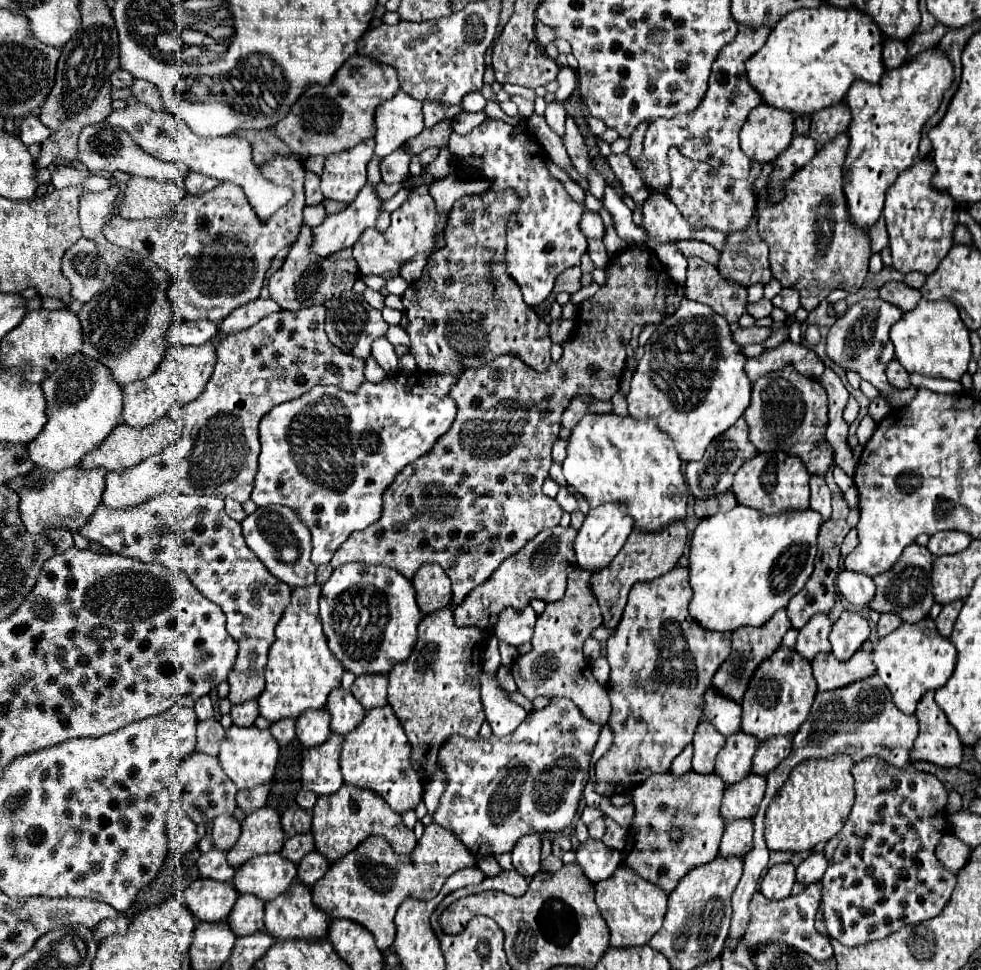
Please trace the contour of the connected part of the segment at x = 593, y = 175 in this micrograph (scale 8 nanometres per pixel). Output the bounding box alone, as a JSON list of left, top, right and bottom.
[589,167,605,201]

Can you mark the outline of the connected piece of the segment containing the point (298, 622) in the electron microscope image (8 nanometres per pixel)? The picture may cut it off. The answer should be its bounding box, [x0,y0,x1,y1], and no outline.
[259,585,343,723]

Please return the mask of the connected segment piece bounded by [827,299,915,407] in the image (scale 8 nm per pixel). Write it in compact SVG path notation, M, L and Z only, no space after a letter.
M861 299L859 303L849 307L847 313L831 325L829 335L827 335L827 357L835 365L843 367L845 371L857 371L861 375L861 379L875 385L881 391L881 395L891 397L897 407L905 405L915 395L915 387L905 389L903 393L895 393L895 389L891 389L891 385L887 385L887 377L885 377L885 367L893 359L893 345L889 339L889 329L893 323L897 323L901 319L901 315L903 313L899 313L899 309L887 305L887 301Z

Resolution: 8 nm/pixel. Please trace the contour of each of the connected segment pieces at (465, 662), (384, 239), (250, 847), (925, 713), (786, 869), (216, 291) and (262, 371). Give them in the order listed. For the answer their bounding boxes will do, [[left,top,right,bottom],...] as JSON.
[[387,607,483,783],[353,187,447,279],[227,807,285,867],[909,693,963,769],[759,863,795,901],[103,157,303,323],[103,307,365,509]]

